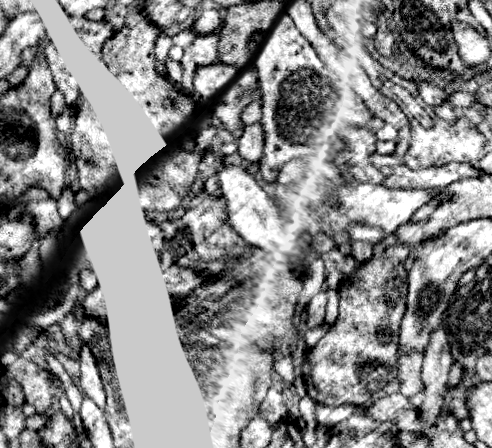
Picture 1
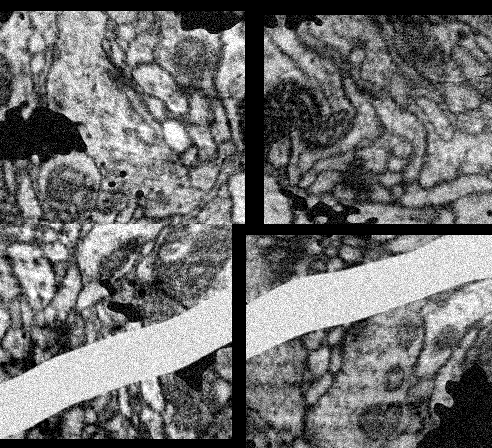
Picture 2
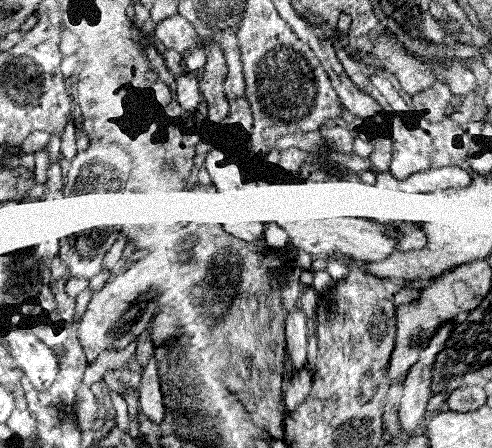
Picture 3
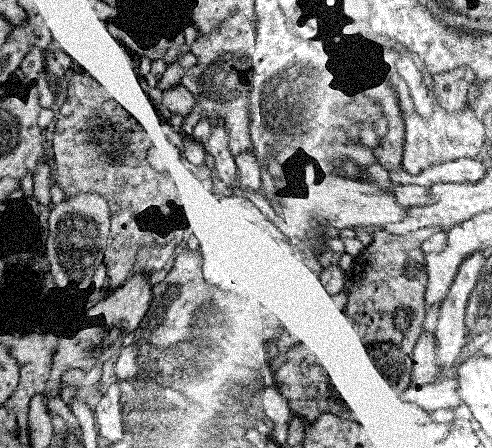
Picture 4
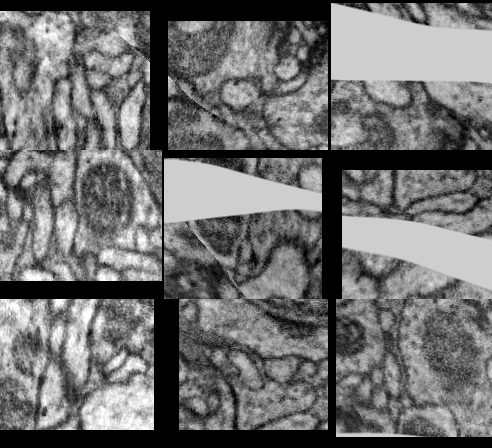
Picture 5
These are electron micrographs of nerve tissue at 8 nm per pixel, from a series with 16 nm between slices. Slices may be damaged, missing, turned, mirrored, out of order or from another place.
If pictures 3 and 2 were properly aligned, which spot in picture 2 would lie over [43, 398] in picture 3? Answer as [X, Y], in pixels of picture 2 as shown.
[38, 317]

